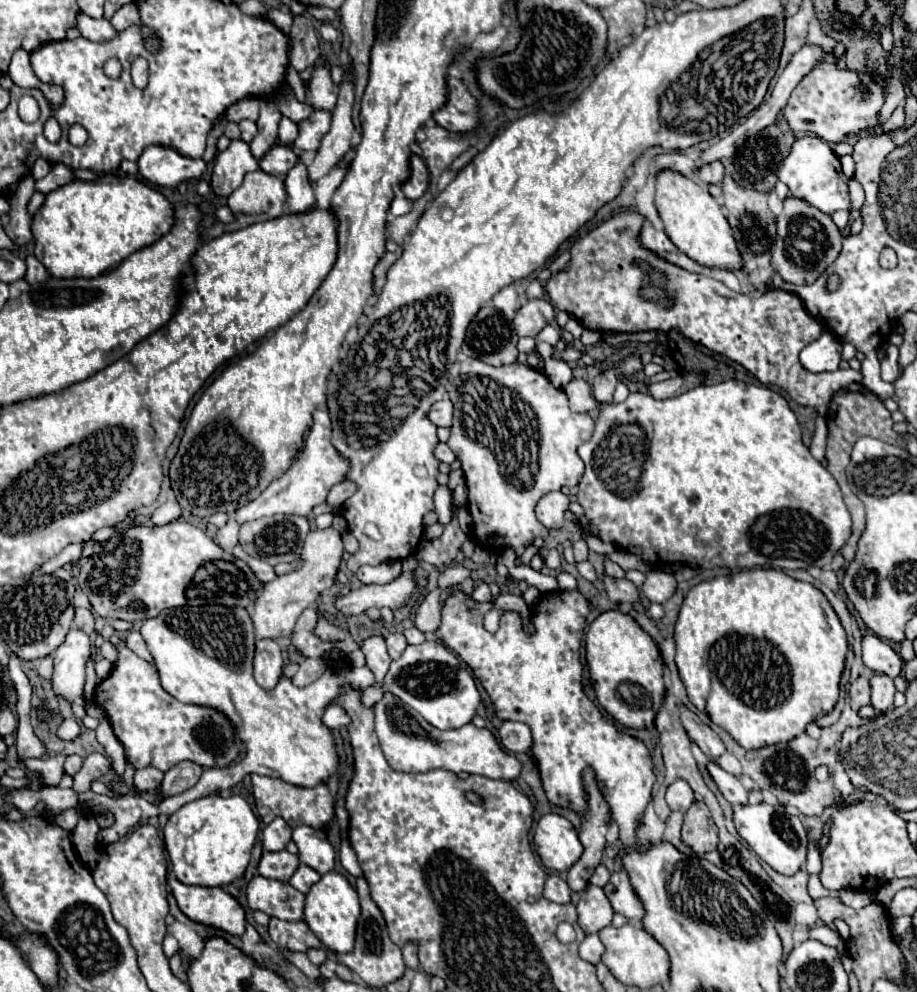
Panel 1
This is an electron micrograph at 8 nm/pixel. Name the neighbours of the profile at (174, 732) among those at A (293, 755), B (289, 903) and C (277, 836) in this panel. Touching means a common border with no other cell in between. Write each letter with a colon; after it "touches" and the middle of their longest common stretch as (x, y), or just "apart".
A: touches (199, 704)
B: apart
C: apart

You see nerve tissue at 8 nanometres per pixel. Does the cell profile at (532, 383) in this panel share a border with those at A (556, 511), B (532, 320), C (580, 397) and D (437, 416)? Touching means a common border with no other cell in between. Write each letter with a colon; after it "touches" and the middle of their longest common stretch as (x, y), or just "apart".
A: touches (535, 507)
B: apart
C: touches (570, 406)
D: touches (453, 409)

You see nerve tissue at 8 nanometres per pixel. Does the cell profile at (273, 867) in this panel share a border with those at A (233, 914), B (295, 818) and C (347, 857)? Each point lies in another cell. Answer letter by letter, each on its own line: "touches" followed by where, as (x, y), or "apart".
A: apart
B: apart
C: apart

